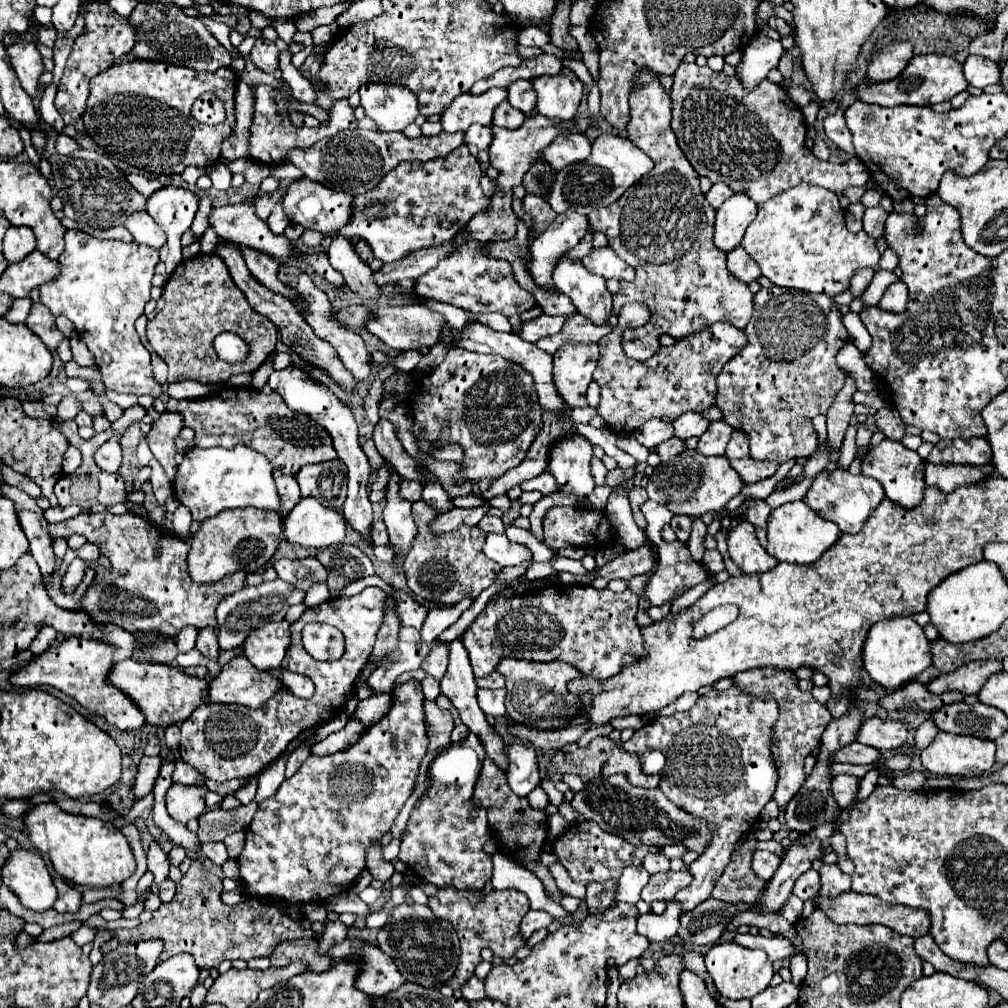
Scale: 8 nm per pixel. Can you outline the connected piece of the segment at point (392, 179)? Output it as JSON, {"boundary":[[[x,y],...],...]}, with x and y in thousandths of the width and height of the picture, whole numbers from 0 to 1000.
{"boundary":[[[461,143],[441,157],[398,161],[370,188],[350,196],[350,214],[336,232],[362,238],[378,260],[392,260],[416,246],[445,240],[471,210],[485,202],[477,190],[475,177],[475,161],[465,153]]]}

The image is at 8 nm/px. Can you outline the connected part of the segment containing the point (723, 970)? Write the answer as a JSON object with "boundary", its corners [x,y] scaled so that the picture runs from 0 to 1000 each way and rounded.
{"boundary":[[[717,935],[703,940],[699,946],[699,958],[705,970],[709,972],[709,978],[715,988],[725,992],[735,990],[747,990],[755,982],[759,982],[769,966],[767,956],[763,954],[761,946],[757,942],[743,942],[739,938],[731,938],[731,935]]]}

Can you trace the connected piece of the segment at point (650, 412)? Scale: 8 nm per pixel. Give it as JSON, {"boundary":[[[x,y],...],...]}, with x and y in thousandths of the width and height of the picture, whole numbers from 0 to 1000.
{"boundary":[[[711,319],[703,323],[703,327],[695,327],[691,331],[686,331],[684,335],[672,337],[668,343],[656,343],[644,357],[626,357],[618,345],[616,345],[616,329],[608,327],[594,339],[594,359],[588,369],[588,377],[596,383],[596,399],[592,403],[592,409],[598,413],[598,417],[604,421],[604,425],[610,431],[626,431],[630,429],[640,417],[644,415],[658,415],[664,413],[670,417],[678,409],[695,409],[707,402],[711,391],[711,371],[715,371],[715,365],[739,343],[741,335],[737,327],[731,327],[727,321]]]}

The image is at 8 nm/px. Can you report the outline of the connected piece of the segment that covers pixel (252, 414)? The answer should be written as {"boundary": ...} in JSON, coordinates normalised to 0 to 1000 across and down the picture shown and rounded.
{"boundary":[[[221,385],[201,395],[189,397],[174,397],[166,399],[168,409],[180,409],[182,423],[193,427],[193,440],[199,444],[221,442],[231,444],[233,440],[249,442],[251,446],[263,450],[273,464],[273,472],[277,470],[295,470],[303,460],[314,460],[322,456],[332,456],[334,446],[322,425],[311,419],[303,411],[295,411],[283,403],[281,395],[271,387],[269,391],[261,391],[253,385]]]}

